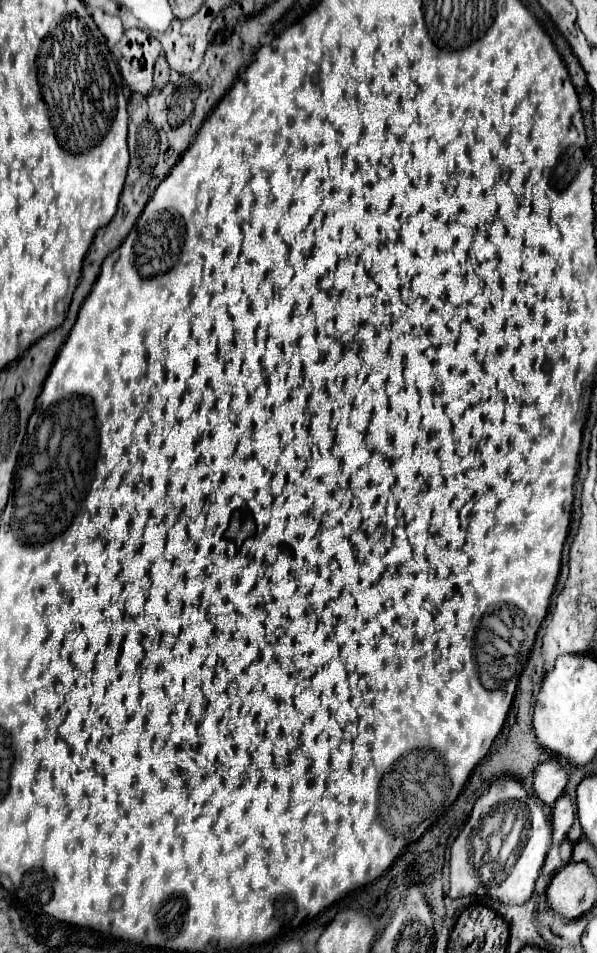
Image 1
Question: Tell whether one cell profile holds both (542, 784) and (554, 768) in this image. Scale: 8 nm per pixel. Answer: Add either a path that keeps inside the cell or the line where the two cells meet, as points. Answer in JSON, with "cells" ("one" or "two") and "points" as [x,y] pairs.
{"cells":"one","points":[[547,776]]}

